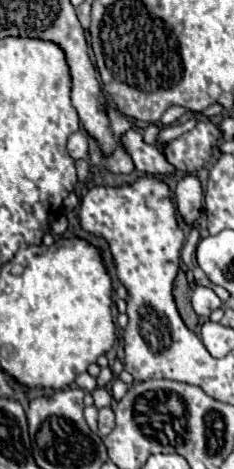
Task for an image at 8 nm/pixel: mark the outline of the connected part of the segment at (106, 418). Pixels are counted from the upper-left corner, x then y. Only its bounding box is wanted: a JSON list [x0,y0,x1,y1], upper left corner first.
[98,407,114,435]

